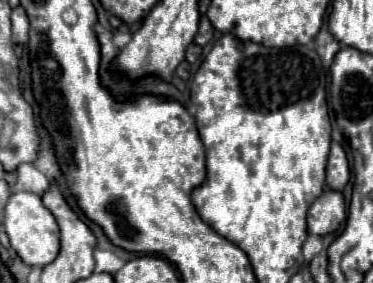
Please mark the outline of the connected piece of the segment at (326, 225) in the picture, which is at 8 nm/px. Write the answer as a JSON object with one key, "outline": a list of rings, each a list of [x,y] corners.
{"outline":[[[326,189],[308,209],[308,233],[326,235],[338,229],[346,219],[344,195],[340,191]]]}

